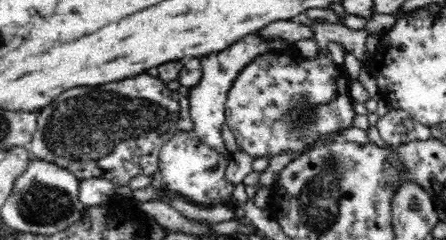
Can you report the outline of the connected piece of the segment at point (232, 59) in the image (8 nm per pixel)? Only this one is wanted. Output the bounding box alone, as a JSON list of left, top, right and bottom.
[187,34,292,155]

